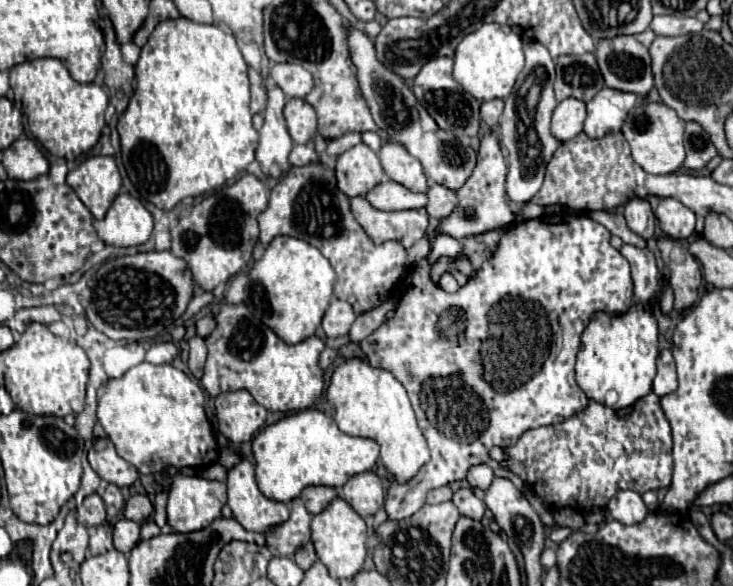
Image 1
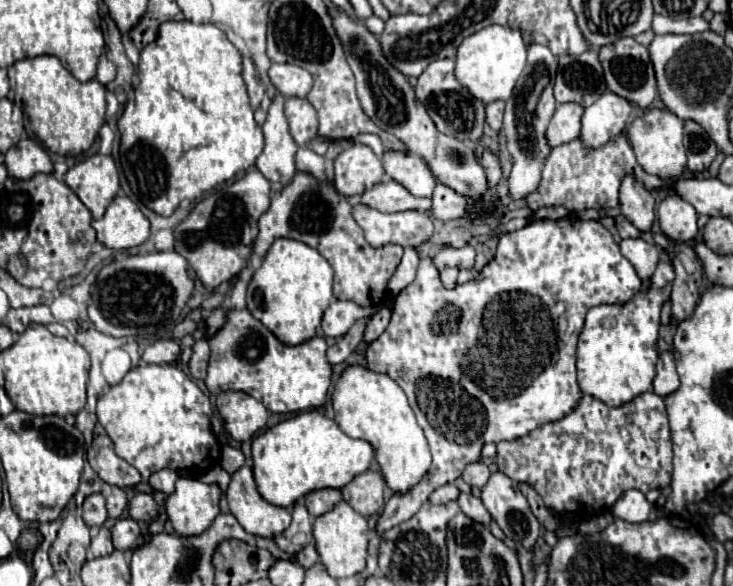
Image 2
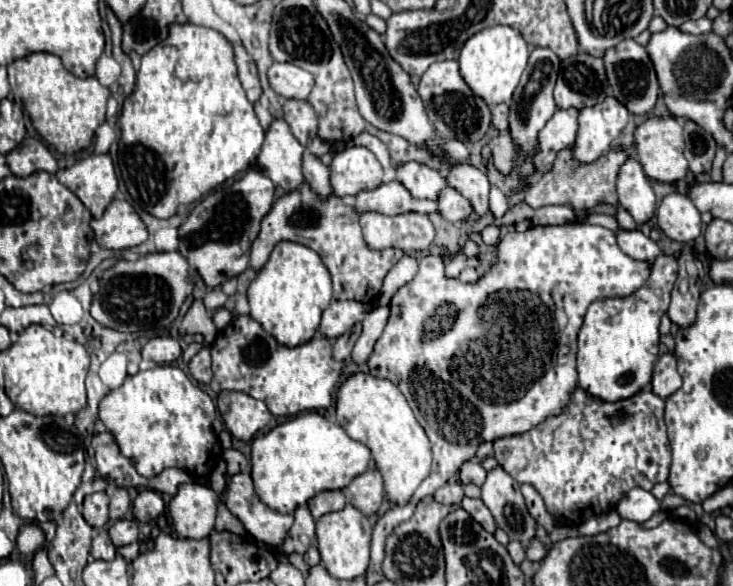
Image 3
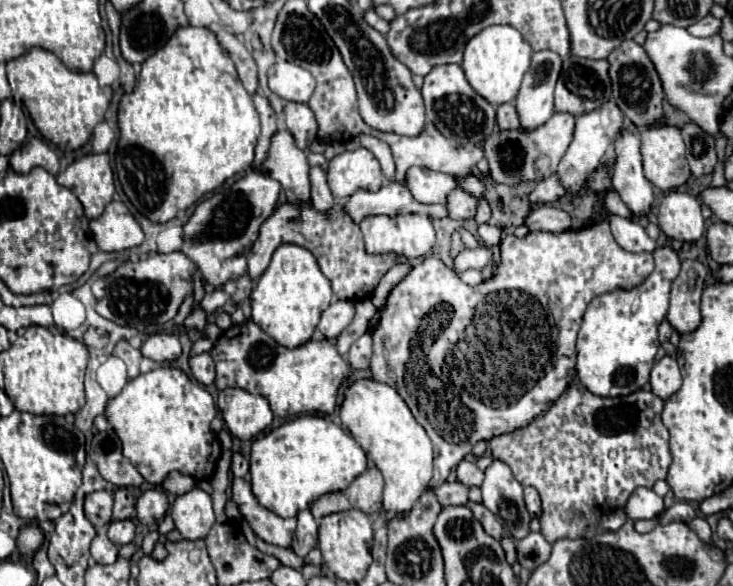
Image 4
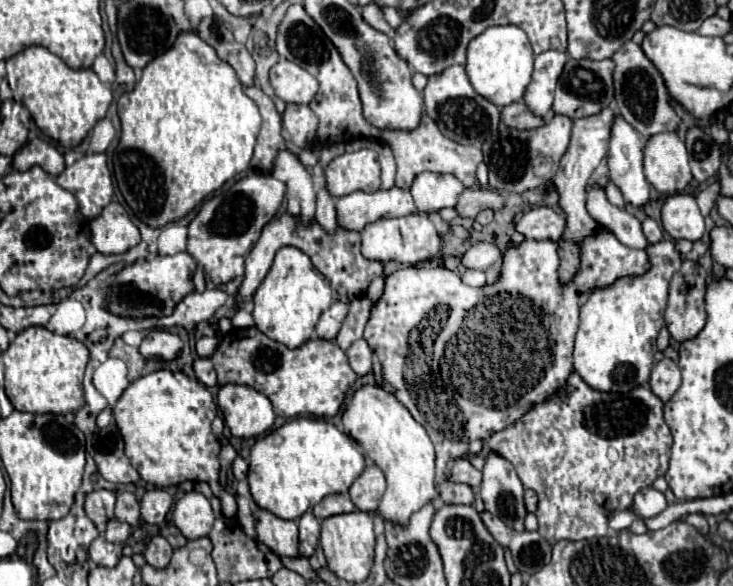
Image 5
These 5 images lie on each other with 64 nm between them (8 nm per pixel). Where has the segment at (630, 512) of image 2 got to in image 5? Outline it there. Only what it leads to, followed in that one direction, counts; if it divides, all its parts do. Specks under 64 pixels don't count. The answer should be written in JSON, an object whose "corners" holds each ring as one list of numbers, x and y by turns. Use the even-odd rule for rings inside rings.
{"corners":[[642,488,636,492,634,502,632,502,632,512,638,514,640,518,654,518,666,508,666,498,662,492,654,488]]}

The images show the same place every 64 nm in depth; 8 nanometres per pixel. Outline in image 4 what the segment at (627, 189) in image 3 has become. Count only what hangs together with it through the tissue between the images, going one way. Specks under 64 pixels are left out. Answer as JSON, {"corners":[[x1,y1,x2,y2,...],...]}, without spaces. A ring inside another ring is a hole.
{"corners":[[622,130,622,136,616,140,616,162,612,168,612,184,622,202,632,210,632,214,646,216,652,208,654,194,652,184,646,180,642,170,640,154,640,136,628,130]]}

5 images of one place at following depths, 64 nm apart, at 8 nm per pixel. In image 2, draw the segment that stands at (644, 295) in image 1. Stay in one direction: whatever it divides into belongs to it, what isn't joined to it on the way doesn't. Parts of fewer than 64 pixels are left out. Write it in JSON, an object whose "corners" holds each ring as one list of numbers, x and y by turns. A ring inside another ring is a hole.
{"corners":[[638,238,638,240,622,240,620,250,630,260,630,264,634,264,634,270,638,272,638,276,642,280,640,290,644,292,646,288,650,288,650,276,654,274,656,264,660,260,660,250,656,246,646,244,642,238]]}

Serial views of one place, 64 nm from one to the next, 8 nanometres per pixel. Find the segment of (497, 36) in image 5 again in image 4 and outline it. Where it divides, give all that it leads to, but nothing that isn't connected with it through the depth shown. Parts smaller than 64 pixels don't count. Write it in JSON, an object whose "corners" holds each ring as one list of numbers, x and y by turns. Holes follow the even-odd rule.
{"corners":[[488,26,482,32,478,32,474,38,468,40,468,44,464,48,462,70,464,70,470,86,482,98,490,100,490,104,494,104,494,106,500,106,500,104,516,100,522,76,530,68,530,58,532,58,532,48,530,48,530,44,526,44,524,36,516,28]]}

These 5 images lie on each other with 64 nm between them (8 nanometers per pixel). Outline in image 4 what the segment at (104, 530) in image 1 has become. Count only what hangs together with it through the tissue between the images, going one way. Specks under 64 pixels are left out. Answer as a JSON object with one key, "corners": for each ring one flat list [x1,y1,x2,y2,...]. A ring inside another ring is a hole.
{"corners":[[100,532,90,546,90,556,98,562,98,564,114,564,114,560,118,558,118,548,108,540,108,536,104,532]]}

